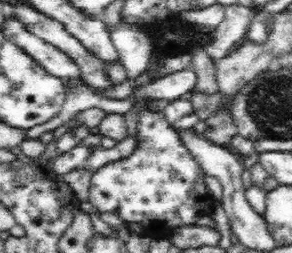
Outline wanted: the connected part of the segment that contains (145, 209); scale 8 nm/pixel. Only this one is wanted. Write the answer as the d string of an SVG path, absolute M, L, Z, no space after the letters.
M144 107L140 109L137 119L137 135L135 149L119 162L111 162L91 175L90 203L100 212L112 213L124 222L139 222L142 225L162 224L176 228L196 224L196 219L210 216L217 200L211 197L206 187L204 172L192 155L185 149L170 126L165 115Z

